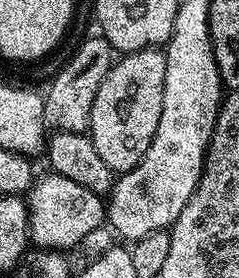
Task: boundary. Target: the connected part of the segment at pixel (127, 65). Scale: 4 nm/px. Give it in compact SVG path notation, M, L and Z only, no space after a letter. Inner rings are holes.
M161 48L141 49L135 53L119 56L111 64L110 69L104 75L100 87L96 91L96 99L92 99L92 115L88 136L100 159L108 163L115 174L127 173L152 147L152 139L156 135L156 127L160 123L160 111L164 107L164 67L166 66L166 54Z

